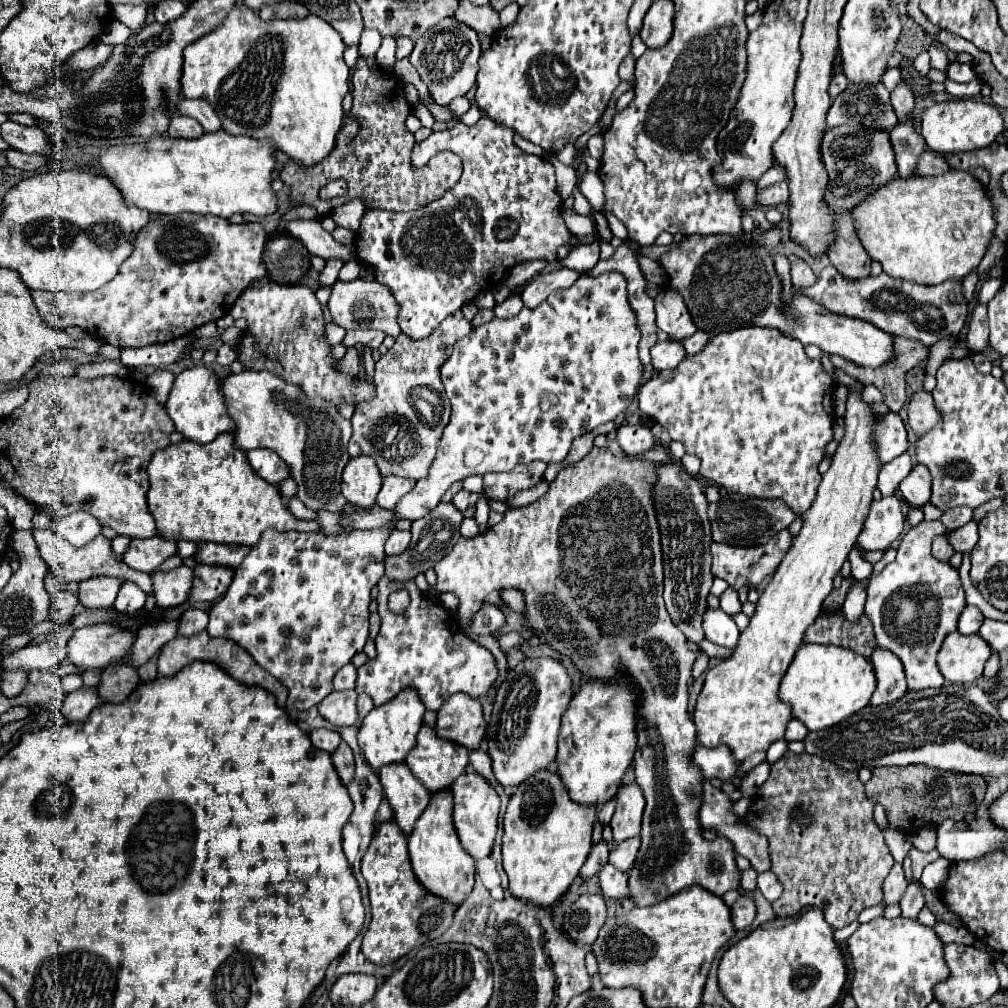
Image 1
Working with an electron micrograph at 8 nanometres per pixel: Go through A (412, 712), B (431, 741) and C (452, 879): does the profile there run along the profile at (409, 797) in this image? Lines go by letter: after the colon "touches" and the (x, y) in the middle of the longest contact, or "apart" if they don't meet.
A: touches (391, 764)
B: touches (417, 778)
C: touches (419, 816)

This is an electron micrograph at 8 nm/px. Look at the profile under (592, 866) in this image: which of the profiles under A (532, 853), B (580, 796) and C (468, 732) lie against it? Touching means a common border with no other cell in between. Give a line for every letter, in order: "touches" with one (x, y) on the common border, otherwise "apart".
A: touches (583, 862)
B: apart
C: apart

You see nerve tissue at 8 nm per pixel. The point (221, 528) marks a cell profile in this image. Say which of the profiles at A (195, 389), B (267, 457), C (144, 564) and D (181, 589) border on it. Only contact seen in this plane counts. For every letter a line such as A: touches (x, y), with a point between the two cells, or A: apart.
A: touches (207, 442)
B: touches (255, 472)
C: touches (166, 538)
D: apart

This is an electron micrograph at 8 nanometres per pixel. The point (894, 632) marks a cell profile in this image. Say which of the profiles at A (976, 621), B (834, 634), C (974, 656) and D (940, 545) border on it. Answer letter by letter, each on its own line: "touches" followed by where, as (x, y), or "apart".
A: touches (958, 617)
B: touches (872, 628)
C: touches (937, 654)
D: touches (931, 552)

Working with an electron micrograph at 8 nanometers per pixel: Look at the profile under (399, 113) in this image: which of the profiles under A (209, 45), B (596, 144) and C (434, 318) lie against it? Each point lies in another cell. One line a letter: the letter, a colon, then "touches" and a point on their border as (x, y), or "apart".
A: touches (324, 157)
B: apart
C: touches (422, 167)

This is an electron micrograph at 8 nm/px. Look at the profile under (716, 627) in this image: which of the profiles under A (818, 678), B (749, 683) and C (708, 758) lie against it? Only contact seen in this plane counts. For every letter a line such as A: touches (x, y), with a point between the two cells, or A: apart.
A: apart
B: touches (737, 641)
C: apart

